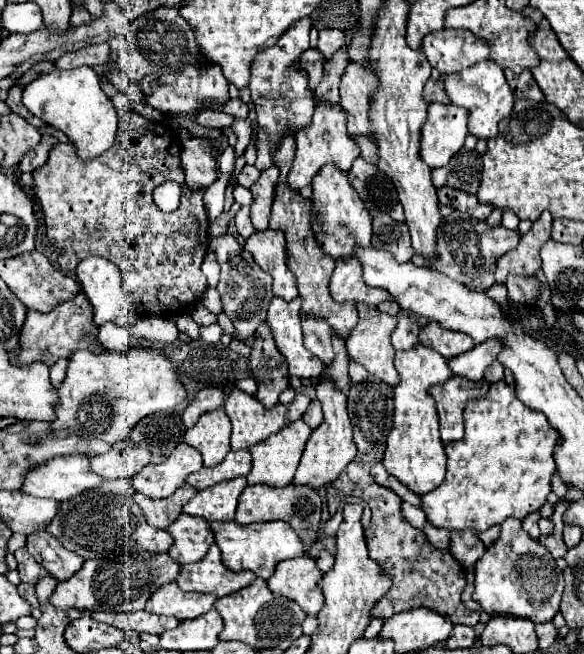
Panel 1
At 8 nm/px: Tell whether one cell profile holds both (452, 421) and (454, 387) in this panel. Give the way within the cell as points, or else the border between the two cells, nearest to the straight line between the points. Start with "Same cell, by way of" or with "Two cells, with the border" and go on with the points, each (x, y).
Same cell, by way of (454, 404)

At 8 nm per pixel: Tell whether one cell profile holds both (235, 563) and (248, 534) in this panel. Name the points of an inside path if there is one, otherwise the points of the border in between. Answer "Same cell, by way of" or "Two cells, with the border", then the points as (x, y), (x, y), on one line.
Same cell, by way of (242, 546)

